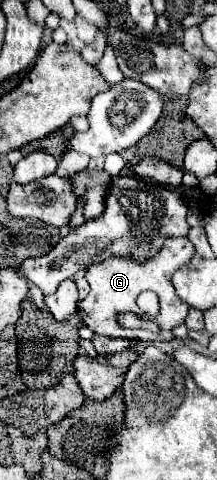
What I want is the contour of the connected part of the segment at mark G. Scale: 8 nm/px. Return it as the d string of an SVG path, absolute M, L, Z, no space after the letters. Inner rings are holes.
M172 237L164 241L160 247L160 253L152 257L150 261L136 261L132 255L112 255L100 263L92 263L86 271L86 281L90 285L90 293L84 301L78 303L78 315L80 319L98 335L110 335L110 337L126 337L126 339L138 339L138 341L170 341L172 329L176 325L182 325L188 315L188 305L184 305L178 295L174 293L172 275L186 265L186 261L192 259L192 253L196 253L194 245L188 241L188 237ZM142 291L154 291L160 299L160 315L152 321L158 325L158 331L146 331L146 329L128 329L122 327L116 319L118 313L132 311L138 313L136 297Z

